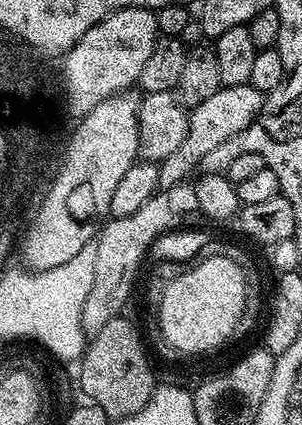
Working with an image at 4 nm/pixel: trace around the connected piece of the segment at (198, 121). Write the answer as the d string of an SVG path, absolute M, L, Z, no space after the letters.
M249 84L220 86L217 92L213 92L213 96L209 96L209 100L201 100L201 104L197 104L190 111L185 140L181 140L177 152L173 152L168 158L163 159L162 173L171 174L172 180L175 182L181 181L194 170L195 166L197 168L202 163L205 156L209 156L209 152L213 152L213 148L225 144L225 140L237 136L237 132L245 132L245 128L249 128L249 124L253 124L260 117L264 106L264 95L260 91L254 90Z

